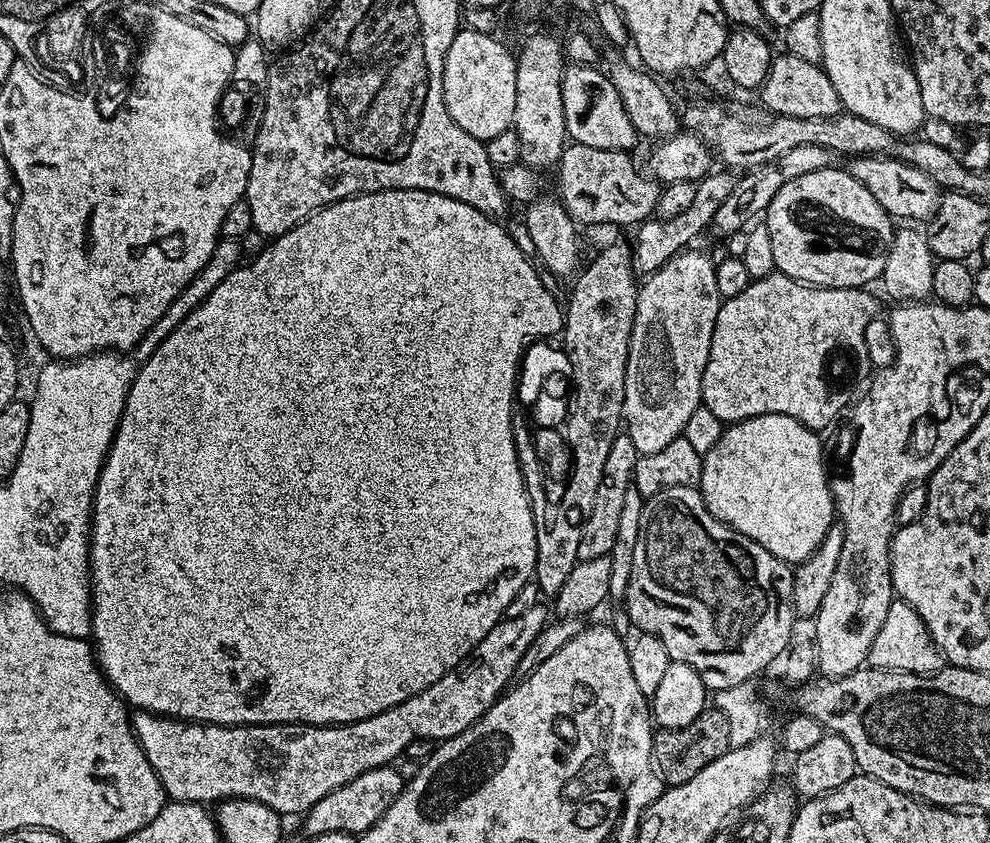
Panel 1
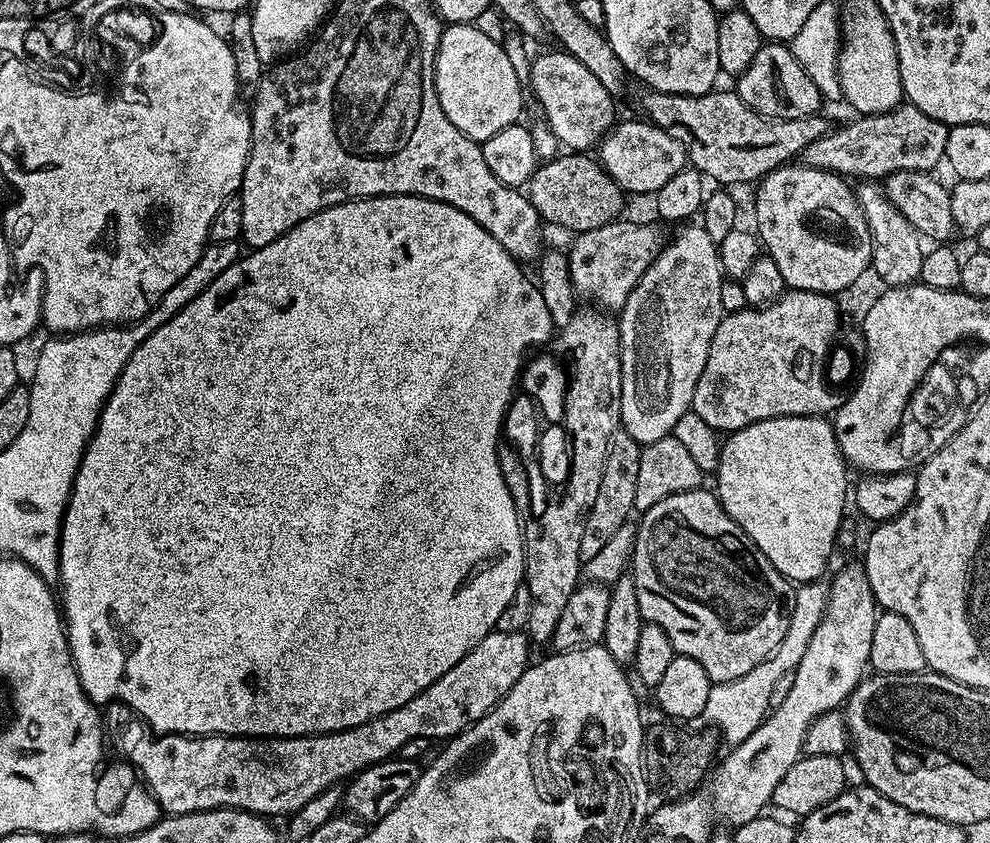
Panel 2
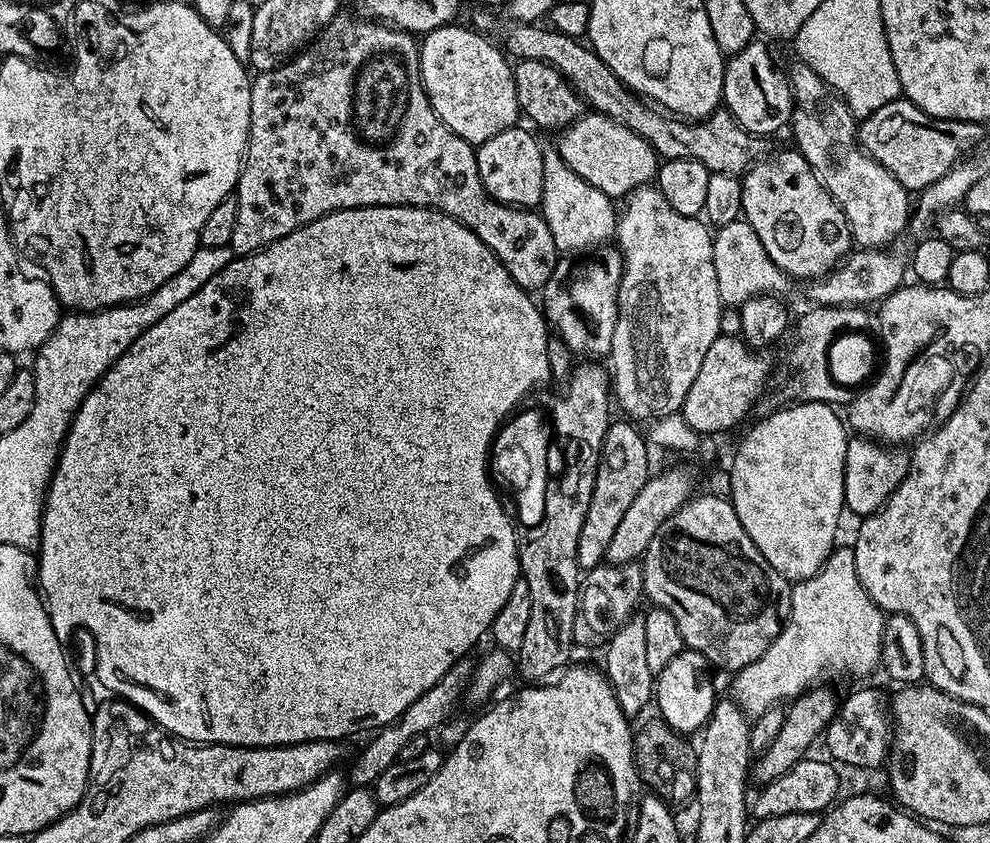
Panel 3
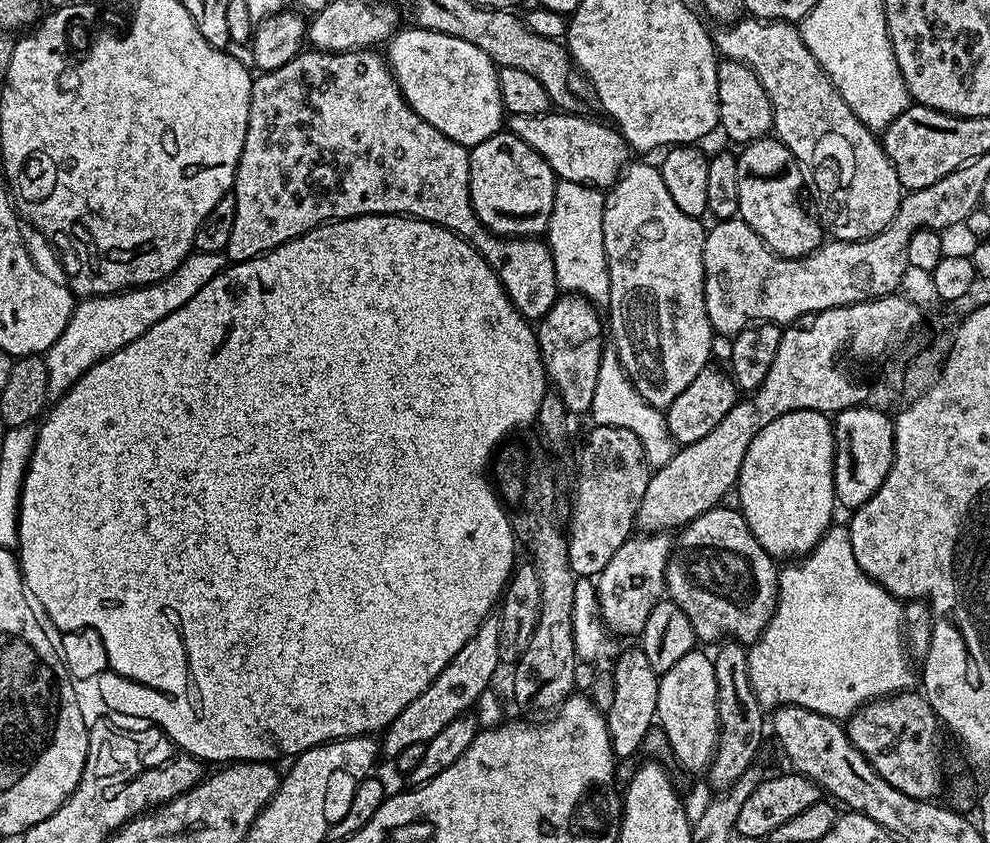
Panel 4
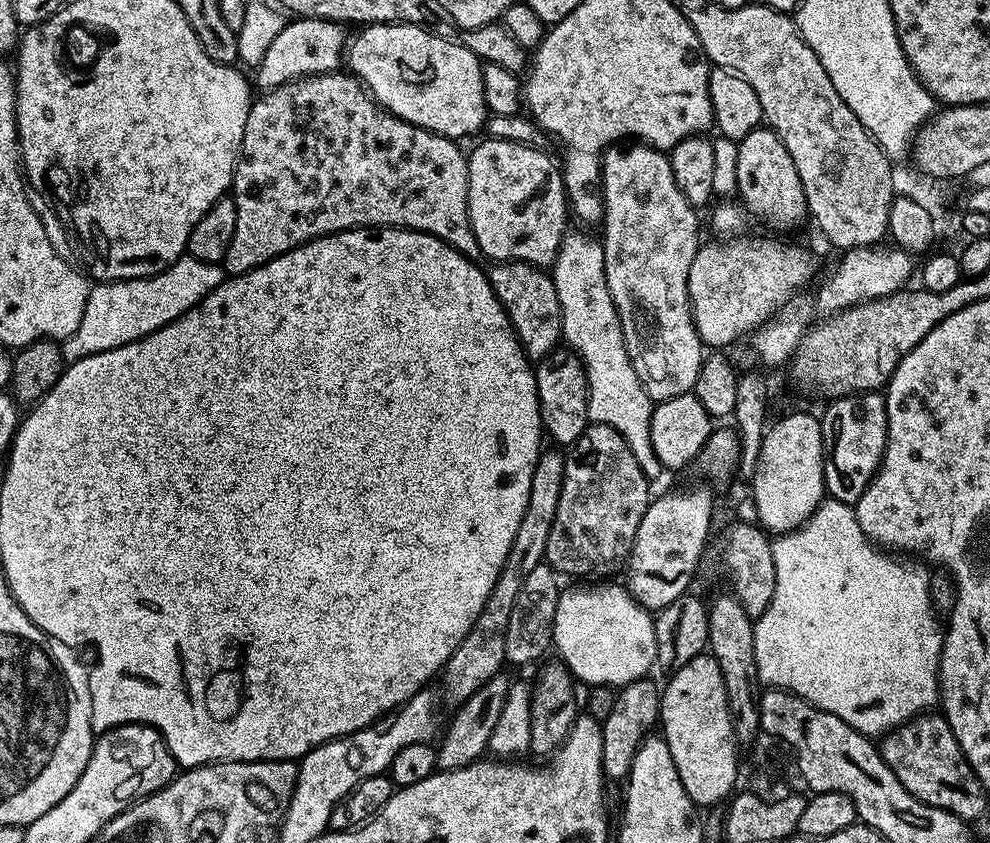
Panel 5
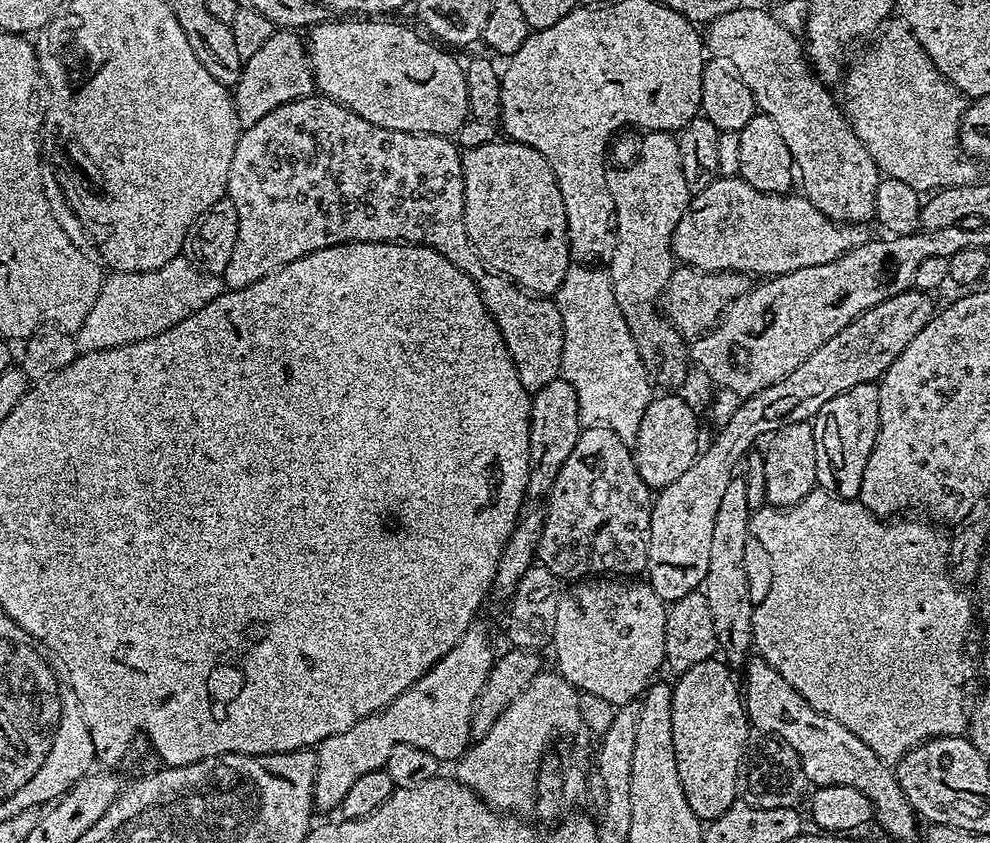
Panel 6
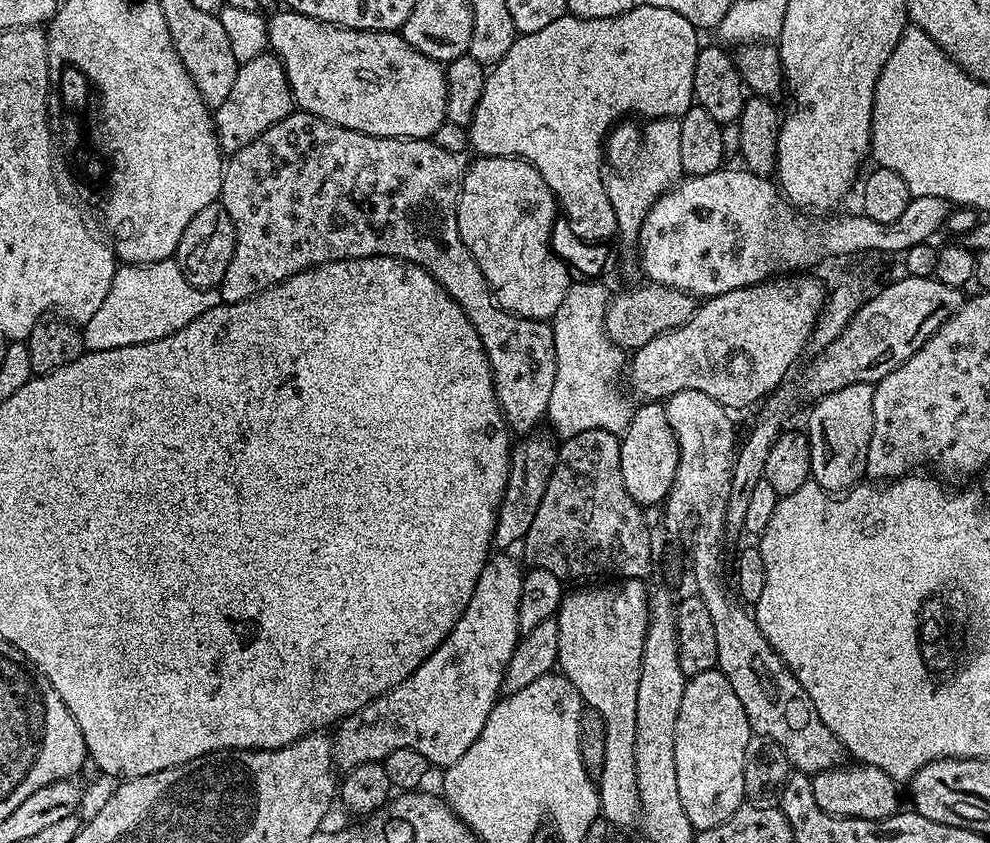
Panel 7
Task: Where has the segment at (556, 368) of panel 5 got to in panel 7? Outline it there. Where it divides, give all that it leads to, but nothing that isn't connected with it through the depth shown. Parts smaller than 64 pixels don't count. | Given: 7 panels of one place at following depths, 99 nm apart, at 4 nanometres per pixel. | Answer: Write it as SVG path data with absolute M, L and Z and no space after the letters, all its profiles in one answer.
M528 434L523 437L524 440L520 445L513 447L510 452L510 467L508 469L508 481L506 482L506 490L504 497L500 503L500 509L496 515L496 525L494 526L494 534L492 535L492 543L497 549L512 550L512 548L521 543L524 535L530 530L530 526L534 523L534 514L538 514L538 505L542 502L542 494L546 494L546 482L550 482L550 474L556 465L556 453L558 444L551 435L536 436L540 434Z

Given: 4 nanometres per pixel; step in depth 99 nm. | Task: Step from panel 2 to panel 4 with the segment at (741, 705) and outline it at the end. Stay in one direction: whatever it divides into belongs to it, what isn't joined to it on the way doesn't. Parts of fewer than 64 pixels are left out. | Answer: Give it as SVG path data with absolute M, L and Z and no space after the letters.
M833 526L828 529L826 535L814 545L812 551L803 557L799 562L788 562L788 564L779 569L780 577L780 593L776 596L776 609L770 618L770 622L766 626L766 630L761 634L760 639L748 648L748 669L750 670L750 686L754 690L754 694L758 698L760 707L765 710L775 710L783 708L785 704L793 704L799 708L806 710L814 710L823 716L829 716L831 720L841 722L847 721L859 708L868 704L872 700L879 700L882 696L894 696L898 692L902 692L913 687L912 684L917 683L918 676L912 673L914 667L913 661L910 659L905 647L904 637L902 635L902 621L904 618L904 609L901 601L895 596L891 596L889 592L880 584L875 584L873 580L862 570L862 566L858 566L858 562L854 562L854 550L850 546L850 538L848 537L848 529L844 526Z

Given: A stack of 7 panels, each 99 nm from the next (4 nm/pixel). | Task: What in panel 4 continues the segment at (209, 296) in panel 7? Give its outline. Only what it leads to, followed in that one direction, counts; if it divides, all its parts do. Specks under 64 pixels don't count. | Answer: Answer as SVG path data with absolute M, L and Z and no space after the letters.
M193 251L171 274L153 284L141 288L129 288L126 292L115 292L109 296L90 296L81 299L73 307L70 322L66 322L66 330L58 334L58 342L50 346L43 353L46 362L46 376L48 378L49 397L59 398L86 374L98 362L102 362L110 354L122 350L122 346L130 346L134 338L142 338L150 326L158 326L162 318L174 314L210 278L214 278L226 267L224 252L198 252Z

